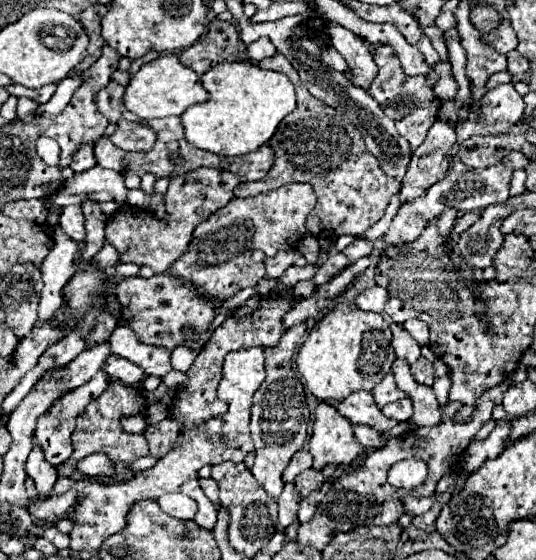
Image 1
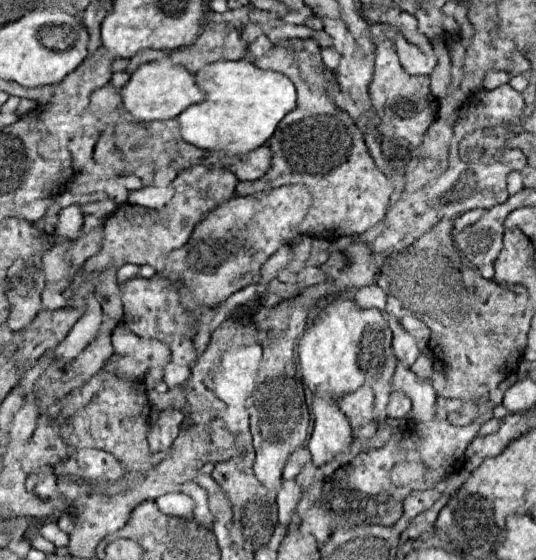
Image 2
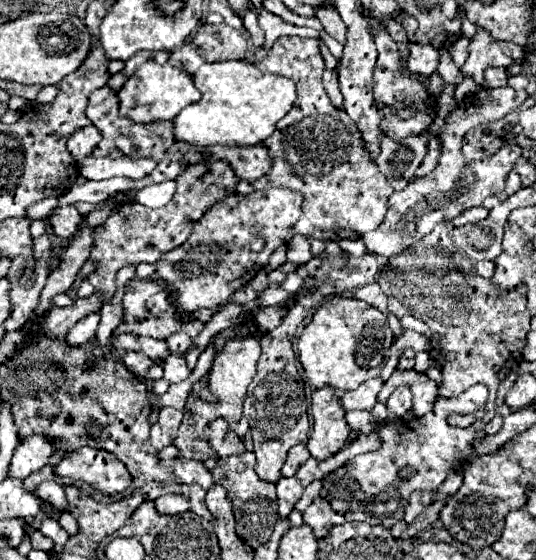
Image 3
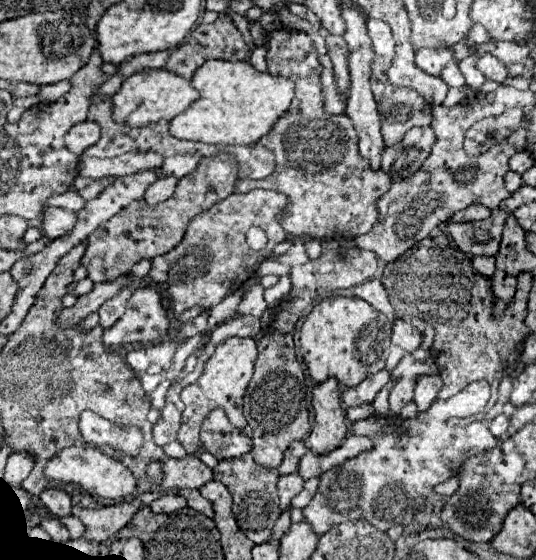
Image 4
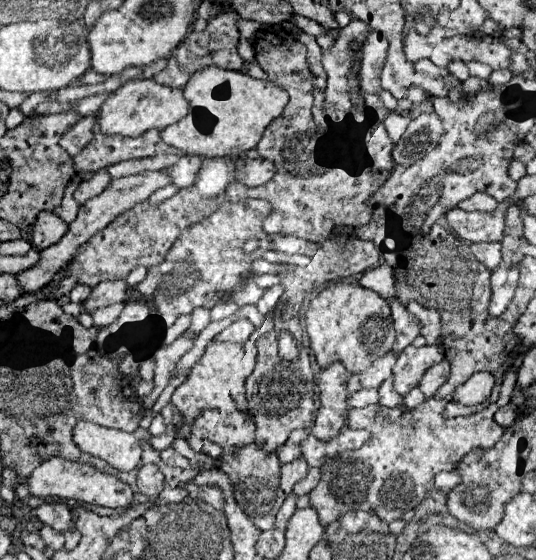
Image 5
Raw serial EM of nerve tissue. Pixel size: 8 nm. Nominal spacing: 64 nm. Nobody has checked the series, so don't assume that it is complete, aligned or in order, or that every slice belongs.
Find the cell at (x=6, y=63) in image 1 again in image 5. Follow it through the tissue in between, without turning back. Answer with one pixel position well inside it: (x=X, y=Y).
(x=24, y=57)

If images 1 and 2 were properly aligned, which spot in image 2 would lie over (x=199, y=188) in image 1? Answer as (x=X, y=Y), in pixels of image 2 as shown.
(x=199, y=188)

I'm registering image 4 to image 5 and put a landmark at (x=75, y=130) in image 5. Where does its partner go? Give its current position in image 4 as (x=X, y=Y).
(x=80, y=121)

